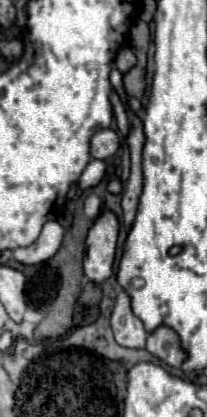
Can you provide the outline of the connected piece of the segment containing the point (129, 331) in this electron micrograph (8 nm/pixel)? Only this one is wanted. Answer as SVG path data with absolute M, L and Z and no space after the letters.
M122 288L118 292L116 306L112 312L112 330L114 330L114 338L120 346L126 346L126 348L144 348L146 346L148 332L144 330L144 324L132 314L130 296Z

